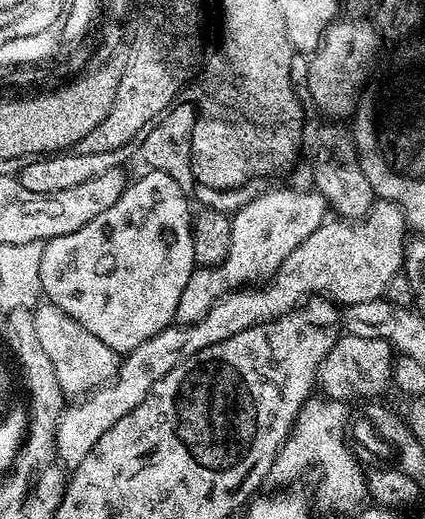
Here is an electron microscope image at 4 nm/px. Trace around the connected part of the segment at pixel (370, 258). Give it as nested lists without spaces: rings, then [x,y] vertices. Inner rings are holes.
[[[378,198],[372,207],[371,214],[363,220],[335,222],[339,223],[325,221],[322,226],[311,233],[285,259],[273,280],[270,280],[262,289],[246,287],[232,291],[226,298],[215,303],[213,309],[201,321],[167,327],[161,333],[149,337],[149,341],[137,345],[137,349],[126,352],[122,356],[119,372],[111,382],[104,387],[98,387],[96,391],[90,392],[86,397],[72,402],[75,403],[72,407],[71,404],[64,406],[55,434],[57,459],[60,459],[67,469],[74,469],[78,463],[85,461],[85,453],[89,453],[89,449],[93,449],[93,445],[97,445],[97,441],[101,441],[101,437],[105,433],[109,433],[109,429],[113,429],[113,425],[117,425],[117,421],[121,421],[121,417],[125,417],[125,413],[137,409],[137,405],[141,405],[141,401],[145,401],[149,389],[153,389],[153,385],[157,385],[157,381],[161,381],[161,377],[165,377],[165,373],[177,369],[177,365],[189,361],[189,357],[201,353],[201,349],[209,349],[209,345],[217,345],[258,323],[268,323],[270,319],[280,319],[283,315],[288,315],[291,311],[296,310],[309,298],[318,295],[334,302],[339,301],[346,306],[382,298],[387,293],[386,289],[391,281],[398,272],[400,274],[404,270],[406,264],[409,224],[404,211],[396,203]]]

